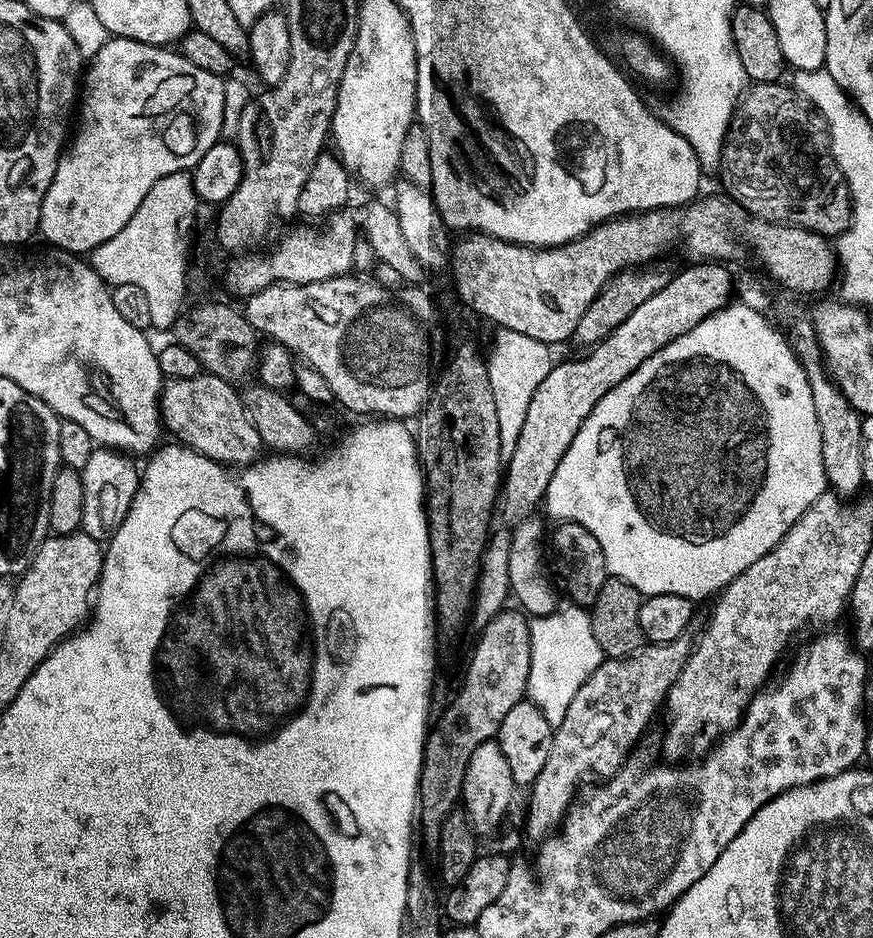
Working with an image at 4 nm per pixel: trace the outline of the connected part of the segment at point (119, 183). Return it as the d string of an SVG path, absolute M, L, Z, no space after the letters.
M121 36L109 38L96 56L93 56L87 65L86 71L82 76L82 99L78 104L78 124L80 120L80 129L75 129L74 135L70 140L70 147L61 155L54 178L46 190L46 198L42 202L42 214L40 215L41 237L45 236L51 247L58 248L62 252L71 252L73 254L90 254L102 242L114 238L126 222L130 222L130 217L134 215L134 210L138 210L142 198L146 198L146 190L158 182L158 178L166 178L166 174L175 172L188 172L195 168L196 164L221 139L220 131L222 130L222 94L224 93L224 80L219 76L210 74L210 70L201 70L199 66L194 66L186 57L181 56L179 51L169 50L164 46L155 44L143 44L130 38Z

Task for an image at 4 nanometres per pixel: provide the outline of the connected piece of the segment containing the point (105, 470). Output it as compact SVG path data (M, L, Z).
M97 446L90 454L86 466L79 469L82 491L86 494L85 500L82 501L80 526L83 532L90 534L90 538L107 542L112 539L118 526L122 526L134 502L134 494L140 489L141 473L131 462L133 463L125 453L118 452L115 448Z

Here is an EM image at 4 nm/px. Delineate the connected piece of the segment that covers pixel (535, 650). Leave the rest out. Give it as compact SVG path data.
M581 605L566 606L548 616L535 617L529 623L531 664L526 694L542 710L542 714L546 714L546 720L553 726L566 718L566 707L570 706L571 699L604 659L594 636L589 611Z

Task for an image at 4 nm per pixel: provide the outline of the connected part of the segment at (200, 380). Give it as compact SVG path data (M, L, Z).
M201 374L190 378L164 380L160 389L160 419L163 427L173 432L175 439L185 448L192 448L198 454L210 458L215 464L225 466L247 466L259 461L262 456L262 445L258 430L254 430L254 422L244 408L244 401L239 391L235 392L229 381Z

